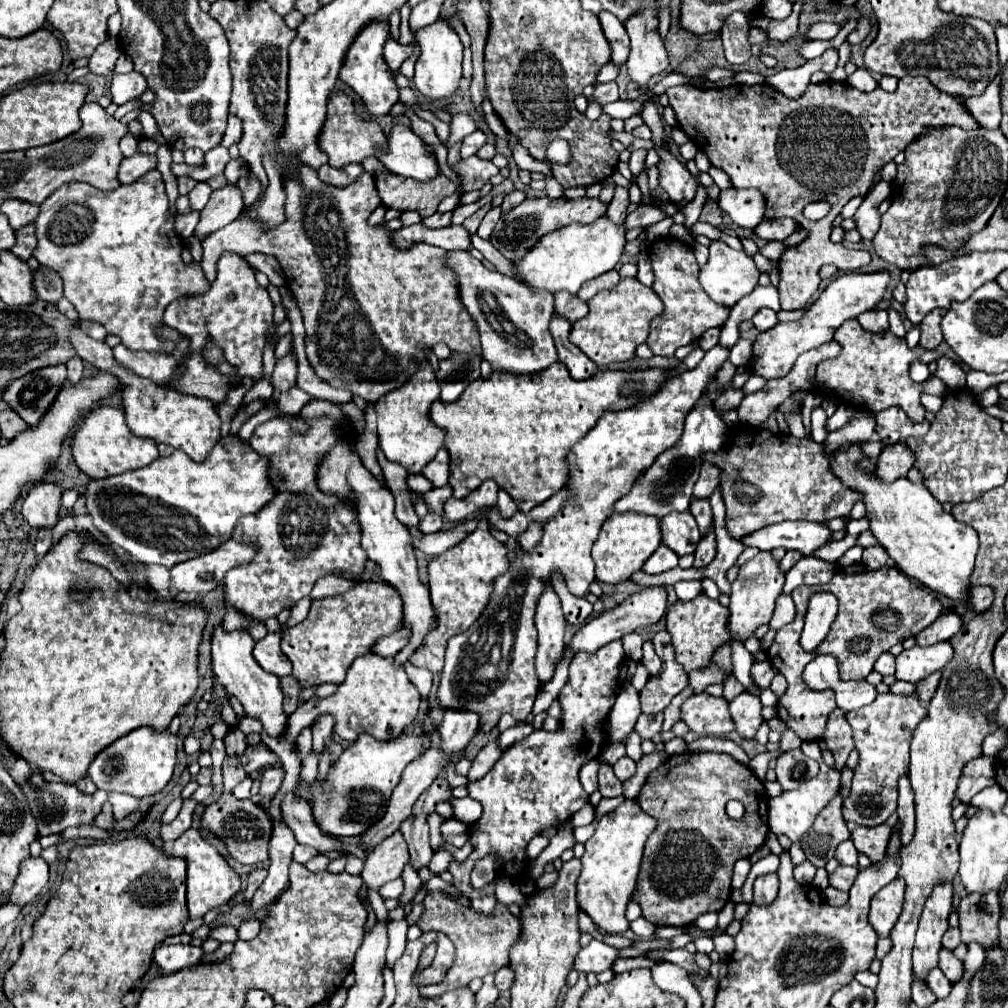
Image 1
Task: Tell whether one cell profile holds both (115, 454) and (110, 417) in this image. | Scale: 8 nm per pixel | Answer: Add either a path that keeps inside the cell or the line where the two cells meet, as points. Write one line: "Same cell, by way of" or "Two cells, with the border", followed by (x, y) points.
Same cell, by way of (112, 436)

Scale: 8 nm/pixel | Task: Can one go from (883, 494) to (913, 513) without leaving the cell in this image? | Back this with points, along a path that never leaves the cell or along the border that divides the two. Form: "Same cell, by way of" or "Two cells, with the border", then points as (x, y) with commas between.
Same cell, by way of (898, 507)

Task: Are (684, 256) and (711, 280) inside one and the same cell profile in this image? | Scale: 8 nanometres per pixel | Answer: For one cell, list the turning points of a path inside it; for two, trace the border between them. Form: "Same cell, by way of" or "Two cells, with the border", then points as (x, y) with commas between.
Two cells, with the border (700, 268), (699, 280), (702, 284), (702, 289), (711, 297), (711, 300), (731, 308)

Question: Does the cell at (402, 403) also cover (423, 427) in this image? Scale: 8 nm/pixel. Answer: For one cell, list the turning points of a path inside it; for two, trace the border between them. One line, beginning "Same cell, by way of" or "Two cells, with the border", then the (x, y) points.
Same cell, by way of (410, 420)

